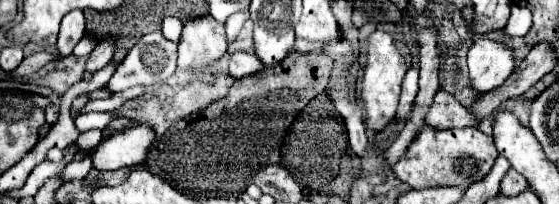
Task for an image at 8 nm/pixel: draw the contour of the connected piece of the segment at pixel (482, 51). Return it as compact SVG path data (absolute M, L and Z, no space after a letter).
M472 35L472 47L468 49L468 69L470 69L470 87L478 93L486 93L502 85L514 71L514 49L506 41L492 41L484 35Z

